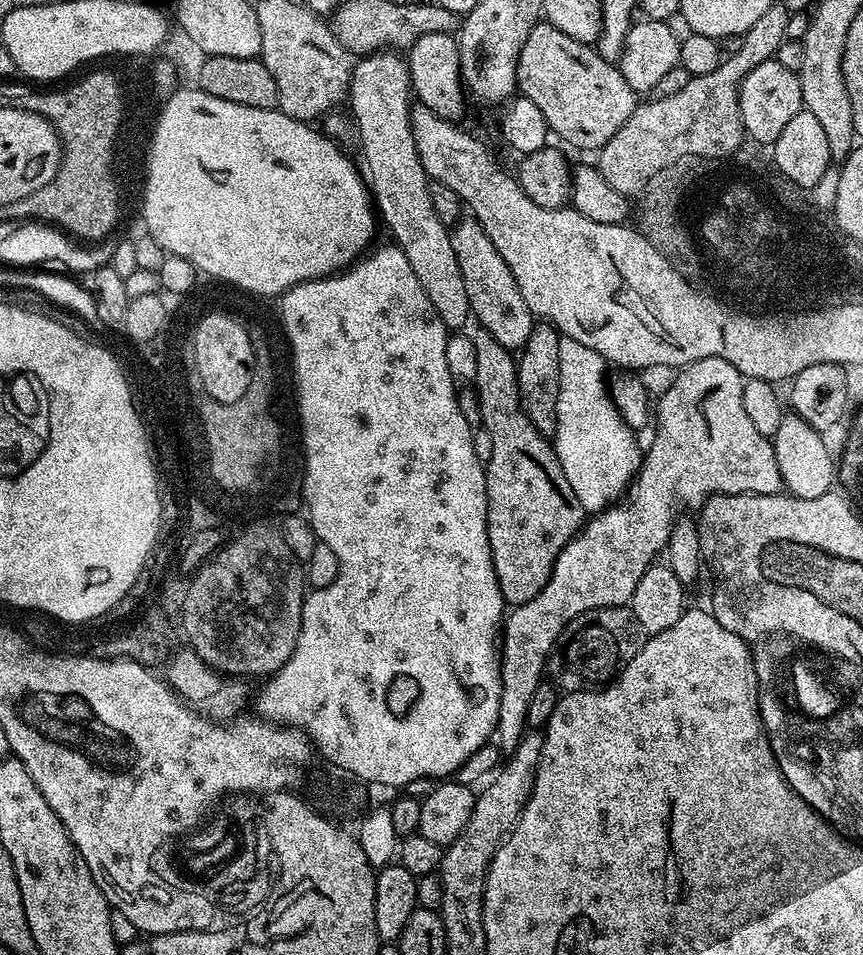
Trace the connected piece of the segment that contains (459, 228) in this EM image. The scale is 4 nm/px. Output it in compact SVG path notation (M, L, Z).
M470 214L451 225L450 231L450 243L462 272L462 281L466 286L466 295L474 320L477 320L480 323L479 327L504 348L523 348L526 338L530 338L532 333L534 317L518 290L518 282L514 282L514 274L510 274L510 266L502 262L502 254L494 250L494 242L486 238L486 230L482 230L480 223Z

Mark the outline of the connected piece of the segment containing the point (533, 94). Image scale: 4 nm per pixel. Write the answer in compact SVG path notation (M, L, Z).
M547 22L536 24L522 42L516 87L519 95L530 98L542 110L549 129L576 148L598 150L610 142L638 103L638 93L613 61L602 58L593 45L578 42Z

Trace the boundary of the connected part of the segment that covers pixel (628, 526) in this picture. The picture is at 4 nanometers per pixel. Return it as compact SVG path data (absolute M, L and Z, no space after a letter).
M702 358L695 360L692 364L685 364L683 368L675 373L676 376L672 380L672 385L665 390L660 396L660 401L654 404L654 424L656 420L656 433L652 436L652 445L646 448L643 453L640 468L636 471L636 475L632 478L632 483L626 489L626 495L619 502L613 502L608 505L602 512L595 513L581 528L578 535L558 554L558 558L552 567L546 586L542 586L542 590L538 590L538 594L534 594L534 598L530 598L530 602L515 605L505 615L502 625L502 639L499 641L500 649L500 697L498 698L498 722L496 723L496 731L494 733L495 743L500 743L501 753L507 754L513 752L518 746L518 742L523 738L528 726L527 711L530 707L530 698L534 695L534 690L538 689L541 681L545 679L546 669L550 663L548 655L554 652L556 648L556 640L562 634L563 628L571 619L578 617L578 614L584 614L595 608L602 607L622 607L631 601L634 590L638 586L638 582L642 578L642 574L646 574L646 570L651 568L656 556L665 551L668 547L668 530L672 527L676 504L685 504L686 507L692 508L688 510L699 509L712 496L729 496L730 494L755 494L756 496L774 496L777 495L785 487L782 477L780 477L778 464L775 462L774 446L769 437L758 434L758 430L750 422L750 417L746 414L746 410L742 410L742 390L744 389L745 379L741 374L722 358Z

